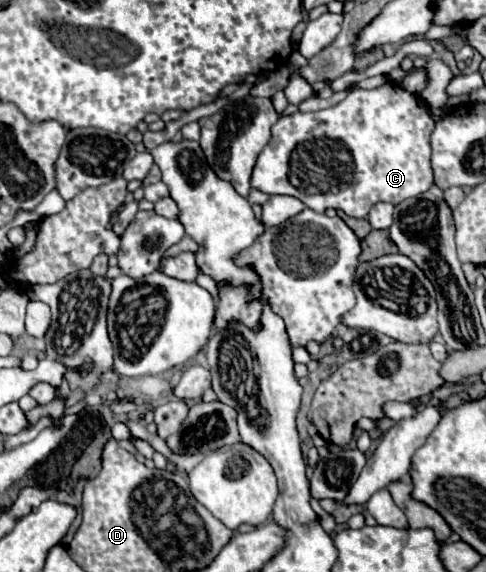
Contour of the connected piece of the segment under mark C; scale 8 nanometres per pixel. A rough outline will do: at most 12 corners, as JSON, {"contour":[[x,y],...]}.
{"contour":[[398,83],[280,115],[252,187],[366,217],[432,187]]}

